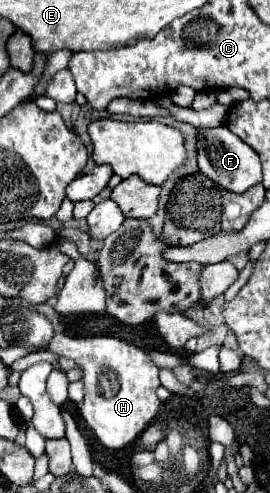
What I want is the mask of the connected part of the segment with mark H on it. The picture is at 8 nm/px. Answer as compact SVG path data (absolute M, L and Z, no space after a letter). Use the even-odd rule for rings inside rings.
M54 334L42 350L50 350L60 358L70 358L84 370L84 402L80 412L88 428L94 430L106 448L116 450L128 446L160 410L160 400L156 396L160 388L158 366L150 360L146 350L112 336L74 338L68 334Z

